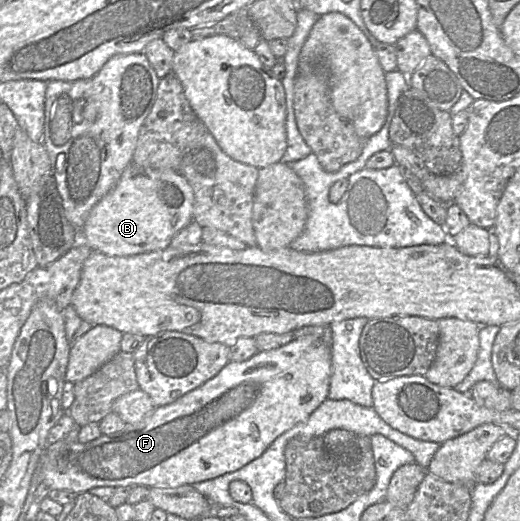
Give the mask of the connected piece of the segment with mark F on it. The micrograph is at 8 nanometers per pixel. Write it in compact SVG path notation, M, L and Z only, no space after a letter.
M305 336L287 343L279 348L269 351L257 352L246 361L229 361L222 370L213 378L206 381L198 388L186 393L171 404L158 406L146 416L142 421L135 424L126 424L125 428L119 432L104 435L101 434L95 440L87 443L73 442L67 443L63 439L49 444L40 456L38 463L39 480L47 484L51 490L67 490L75 494L80 494L94 487L118 487L118 486L146 486L146 487L178 487L181 485L193 485L194 483L214 479L226 473L234 472L254 459L260 457L269 445L281 434L290 430L297 424L305 421L315 411L319 405L327 399L330 378L332 372L331 348L324 341L317 337Z

